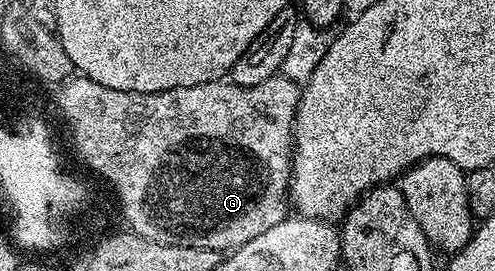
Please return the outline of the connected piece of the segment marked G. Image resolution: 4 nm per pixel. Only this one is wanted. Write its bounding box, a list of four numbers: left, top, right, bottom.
[56,75,300,253]

